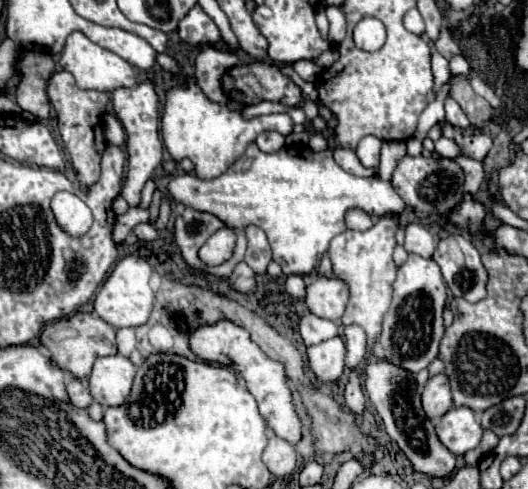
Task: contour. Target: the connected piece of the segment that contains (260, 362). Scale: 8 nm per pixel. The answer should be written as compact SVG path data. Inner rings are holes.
M220 319L214 325L196 327L194 333L190 335L190 349L204 361L216 361L222 365L232 365L242 375L242 379L246 381L248 391L256 397L260 413L266 419L266 423L272 427L272 431L278 437L290 441L292 445L296 445L302 439L302 419L296 413L284 365L270 359L260 349L260 345L250 339L250 333L244 327L232 323L230 319Z

